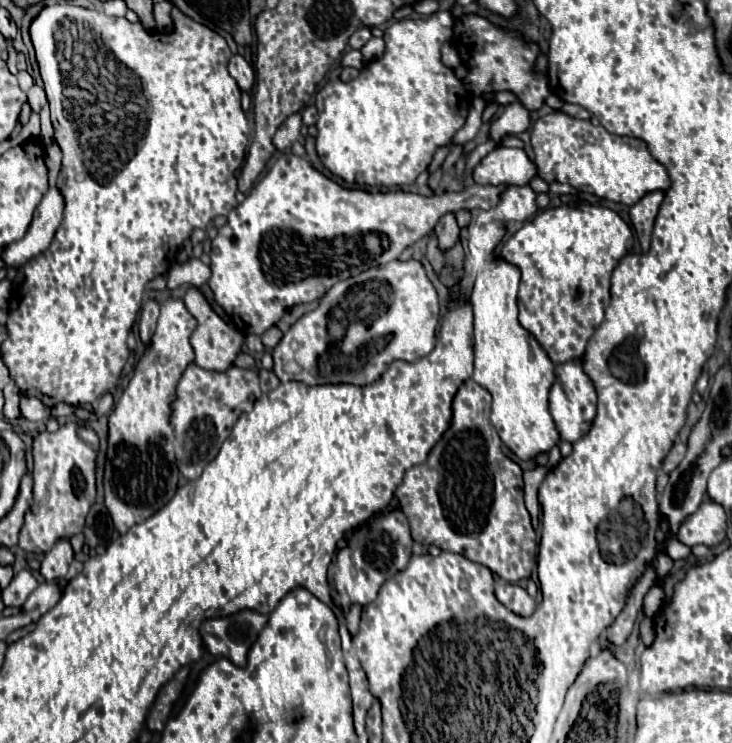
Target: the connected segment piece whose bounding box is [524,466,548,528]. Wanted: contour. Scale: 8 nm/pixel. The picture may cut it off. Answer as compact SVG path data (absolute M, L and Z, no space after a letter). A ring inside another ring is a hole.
M536 466L536 468L524 472L524 500L526 500L528 512L532 514L534 528L538 526L538 512L540 512L540 504L538 504L536 494L538 494L538 486L542 484L546 472L548 472L546 466Z

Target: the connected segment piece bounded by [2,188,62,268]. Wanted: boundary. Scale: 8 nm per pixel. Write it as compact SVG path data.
M50 188L36 208L26 236L4 248L2 252L4 264L8 268L22 268L28 260L42 254L50 246L60 222L62 222L62 196L58 196L56 188Z

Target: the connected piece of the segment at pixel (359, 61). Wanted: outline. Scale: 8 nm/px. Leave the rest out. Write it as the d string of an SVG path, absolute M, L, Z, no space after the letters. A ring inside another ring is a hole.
M348 50L342 58L342 66L352 66L352 68L362 68L366 64L364 56L360 54L360 50Z

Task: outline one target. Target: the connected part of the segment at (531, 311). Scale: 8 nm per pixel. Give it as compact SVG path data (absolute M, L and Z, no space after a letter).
M580 203L547 208L528 220L514 236L506 240L500 254L522 270L518 292L520 324L536 336L540 346L548 352L552 362L568 362L582 358L588 338L594 334L604 318L604 308L610 302L610 276L618 260L634 246L628 224L610 208Z

